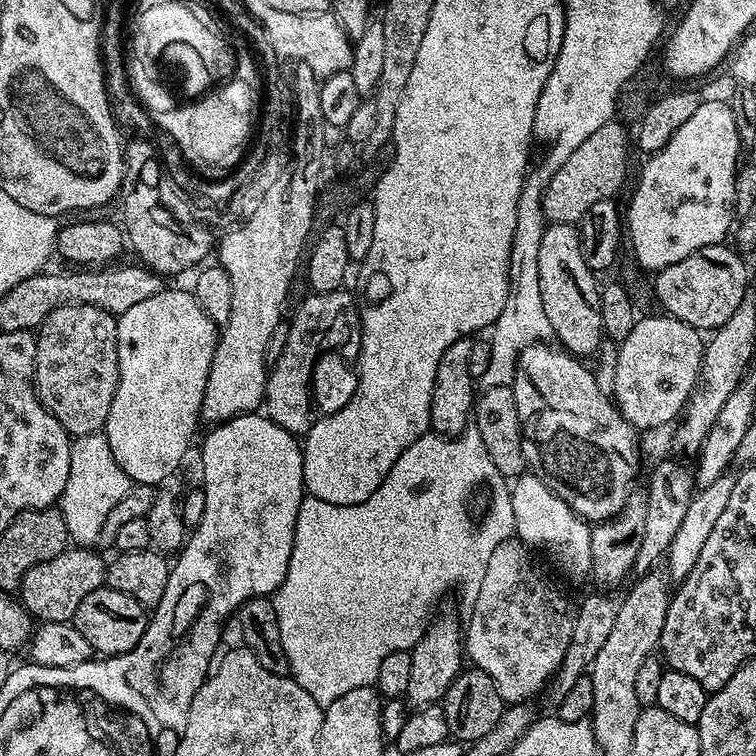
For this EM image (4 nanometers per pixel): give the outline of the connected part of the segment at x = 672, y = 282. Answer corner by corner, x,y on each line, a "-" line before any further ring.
724,242
711,244
655,273
656,296
667,315
697,330
715,330
742,306
750,292
748,268
744,265
745,257
735,247
726,245

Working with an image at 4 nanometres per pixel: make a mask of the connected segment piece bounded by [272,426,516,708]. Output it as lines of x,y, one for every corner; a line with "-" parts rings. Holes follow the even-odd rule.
469,426
457,436
441,436
439,432
431,430
425,432
400,455
398,462
394,462
394,466
388,471
383,482
360,504
331,504
322,502
322,498
317,496
305,495
296,519
290,566
286,570
286,578
273,595
272,601
282,634
282,646
286,650
290,674
318,702
320,707
328,707
330,702
336,701
349,690
369,687
371,682
376,680
378,669
382,664
382,659
386,658
386,654
411,650
422,639
424,631
428,629
430,617
433,615
432,604
438,603
440,596
446,595
451,588
457,588
465,596
465,601
471,602
476,599
484,571
490,562
490,554
494,554
494,550
498,550
502,542
511,539
516,530
511,491
506,487
505,481
497,476
494,462
486,450
486,442
482,442
482,434
476,427
-
494,478
496,481
492,484
492,501
489,502
480,524
475,524
472,521
472,512
468,509
468,499
471,498
475,488
482,487
487,480

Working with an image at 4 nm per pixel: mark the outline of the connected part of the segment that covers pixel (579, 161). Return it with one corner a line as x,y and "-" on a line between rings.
613,122
606,126
598,126
566,162
550,178
548,185
544,187
544,214
553,224
576,224
583,216
587,217
593,206
603,200
612,200
615,192
624,184
624,175
628,172
628,132
619,122

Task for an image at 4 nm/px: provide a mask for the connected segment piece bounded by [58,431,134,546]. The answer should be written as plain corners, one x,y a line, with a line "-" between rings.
103,431
75,437
70,450
70,478
66,478
66,490
58,501
69,541
76,546
95,545
107,514
120,502
133,483
126,470
122,470
114,458
114,450
110,448
110,442

